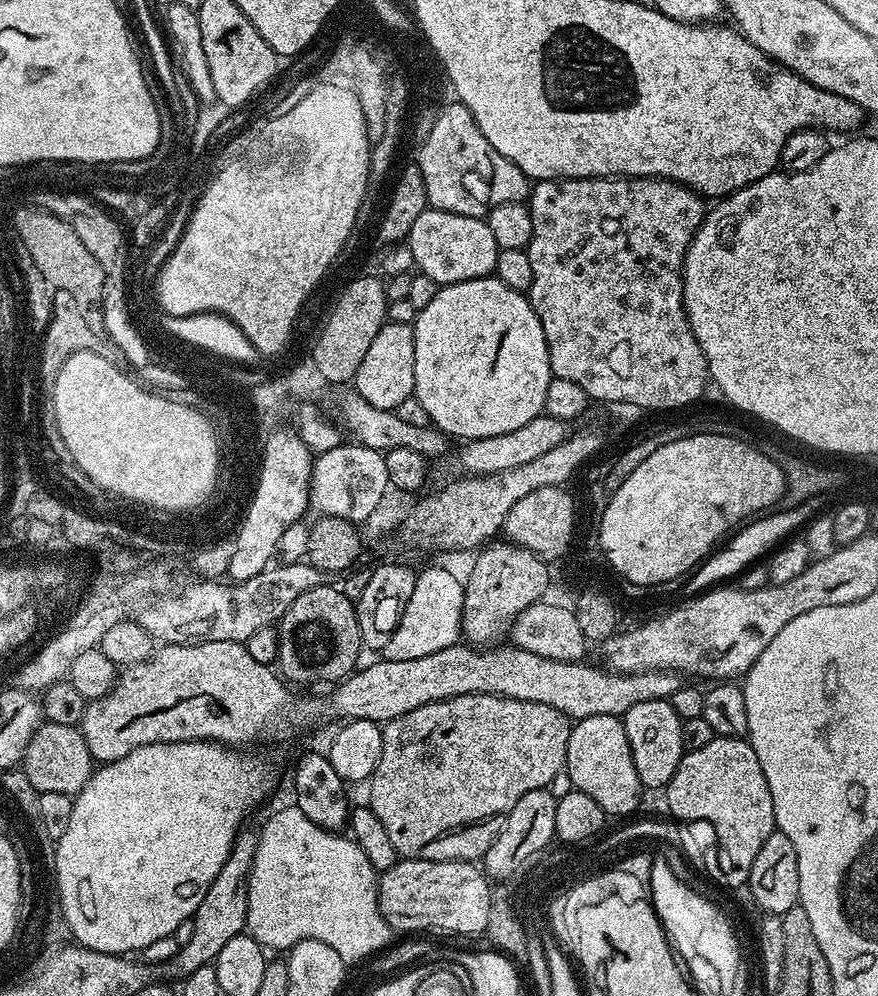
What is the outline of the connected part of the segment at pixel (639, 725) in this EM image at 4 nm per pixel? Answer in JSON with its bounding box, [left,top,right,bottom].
[622,700,684,789]

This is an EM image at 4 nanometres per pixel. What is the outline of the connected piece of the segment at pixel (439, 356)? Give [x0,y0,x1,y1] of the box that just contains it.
[412,274,553,442]

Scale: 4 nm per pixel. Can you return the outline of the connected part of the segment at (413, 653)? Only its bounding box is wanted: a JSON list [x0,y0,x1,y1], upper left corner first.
[382,568,464,660]

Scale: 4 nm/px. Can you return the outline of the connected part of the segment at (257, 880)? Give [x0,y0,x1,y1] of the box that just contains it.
[247,807,394,962]

